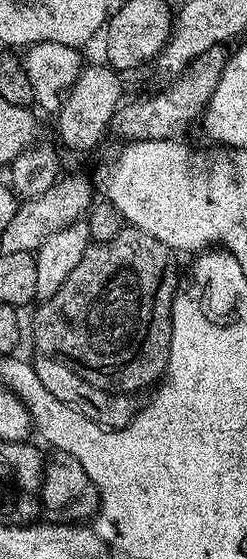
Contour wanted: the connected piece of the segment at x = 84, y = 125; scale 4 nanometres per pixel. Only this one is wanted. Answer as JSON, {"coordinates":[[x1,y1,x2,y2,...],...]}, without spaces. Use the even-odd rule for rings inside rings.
{"coordinates":[[104,63,91,65,81,72,80,78,59,106,60,137,64,140,65,147,76,153,90,152,103,139,104,132,110,129,117,110,122,105,120,96,124,93,124,85,120,82,121,74]]}

